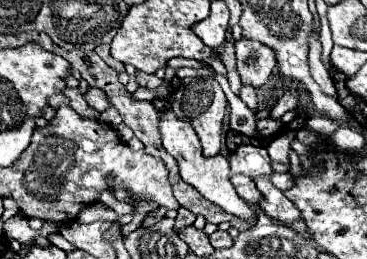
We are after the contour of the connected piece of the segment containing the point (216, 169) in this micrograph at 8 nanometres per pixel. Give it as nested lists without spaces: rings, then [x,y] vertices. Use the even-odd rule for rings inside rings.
[[[169,109],[165,113],[159,113],[159,117],[161,117],[159,129],[161,129],[161,137],[163,137],[163,147],[167,149],[169,155],[173,155],[177,159],[181,179],[187,181],[189,185],[193,185],[201,195],[205,195],[205,199],[209,199],[211,203],[217,203],[219,207],[223,207],[227,213],[237,215],[239,219],[245,219],[245,221],[255,223],[257,221],[257,215],[255,215],[253,205],[249,205],[245,199],[241,199],[237,195],[233,183],[231,183],[231,167],[229,167],[229,161],[223,155],[203,157],[201,143],[199,143],[197,135],[195,135],[193,127],[189,123],[179,121]]]

